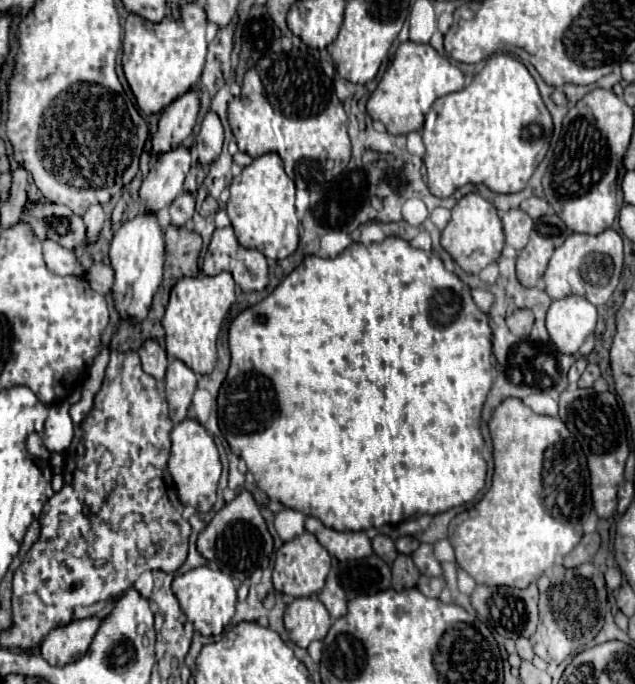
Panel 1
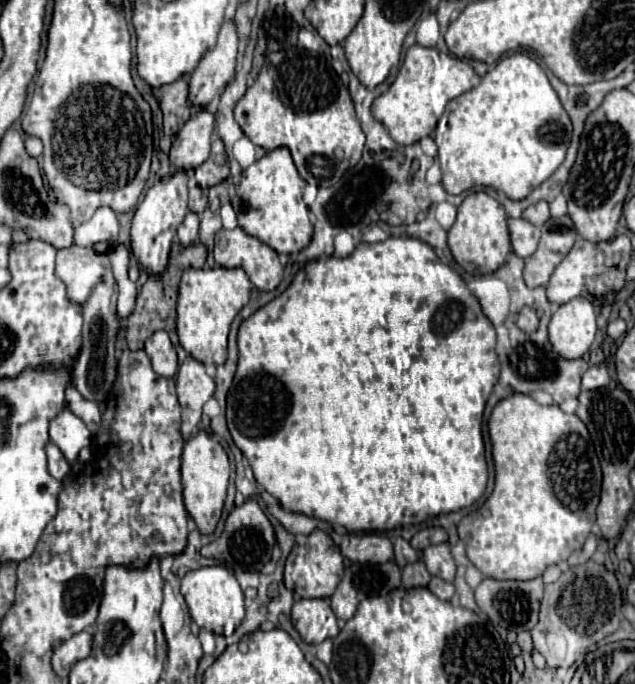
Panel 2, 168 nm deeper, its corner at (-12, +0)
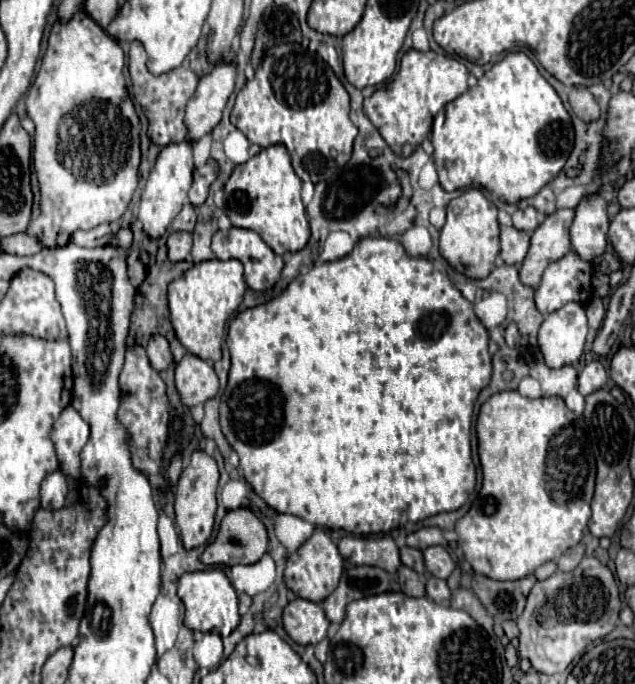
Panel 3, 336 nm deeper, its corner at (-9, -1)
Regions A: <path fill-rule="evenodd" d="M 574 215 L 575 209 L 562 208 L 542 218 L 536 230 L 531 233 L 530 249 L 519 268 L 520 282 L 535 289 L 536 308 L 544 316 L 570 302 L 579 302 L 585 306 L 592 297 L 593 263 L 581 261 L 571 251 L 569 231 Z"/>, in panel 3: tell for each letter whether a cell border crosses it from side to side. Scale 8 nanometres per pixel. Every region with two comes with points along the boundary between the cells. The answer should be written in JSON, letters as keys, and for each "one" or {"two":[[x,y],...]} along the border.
{"A":{"two":[[570,251],[553,261],[543,271],[535,289]]}}

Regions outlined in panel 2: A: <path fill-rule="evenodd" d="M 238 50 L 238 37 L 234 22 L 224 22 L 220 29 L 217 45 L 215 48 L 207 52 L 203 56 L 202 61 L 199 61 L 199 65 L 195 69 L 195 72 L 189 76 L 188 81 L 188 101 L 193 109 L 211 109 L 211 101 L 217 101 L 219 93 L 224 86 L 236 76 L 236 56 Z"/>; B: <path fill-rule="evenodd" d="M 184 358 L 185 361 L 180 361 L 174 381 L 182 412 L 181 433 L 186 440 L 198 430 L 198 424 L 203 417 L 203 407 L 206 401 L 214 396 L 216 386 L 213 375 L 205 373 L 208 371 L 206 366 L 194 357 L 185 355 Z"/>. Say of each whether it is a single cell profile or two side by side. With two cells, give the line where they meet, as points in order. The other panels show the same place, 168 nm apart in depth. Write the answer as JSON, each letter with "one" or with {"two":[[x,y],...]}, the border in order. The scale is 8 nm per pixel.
{"A":"one","B":"one"}

